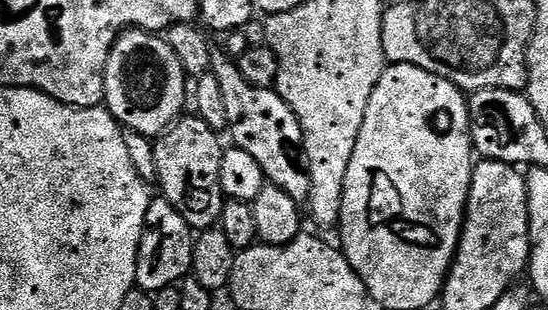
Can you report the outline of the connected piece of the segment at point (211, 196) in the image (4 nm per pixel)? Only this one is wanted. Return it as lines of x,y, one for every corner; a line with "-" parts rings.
198,116
182,117
176,123
176,130
177,135
170,140
165,159
161,162
161,190
165,193
162,195
169,196
173,190
188,189
199,219
220,217
225,203
221,192
221,165
226,147
221,146
221,138

